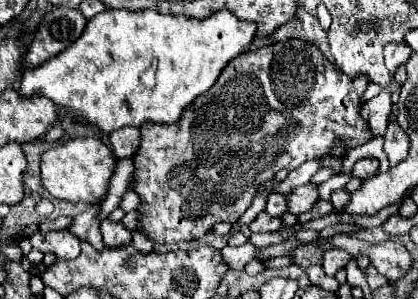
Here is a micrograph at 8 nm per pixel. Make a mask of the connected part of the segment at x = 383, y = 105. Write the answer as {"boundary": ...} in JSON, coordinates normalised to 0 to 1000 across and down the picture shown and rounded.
{"boundary":[[[935,301],[911,308],[888,334],[888,401],[883,421],[892,435],[892,455],[911,455],[926,435],[926,415],[935,401]]]}

